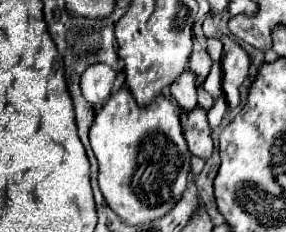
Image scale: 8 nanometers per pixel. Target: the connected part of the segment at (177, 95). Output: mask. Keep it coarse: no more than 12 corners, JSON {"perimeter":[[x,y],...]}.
{"perimeter":[[186,69],[172,85],[176,103],[192,111],[196,103],[196,75]]}

